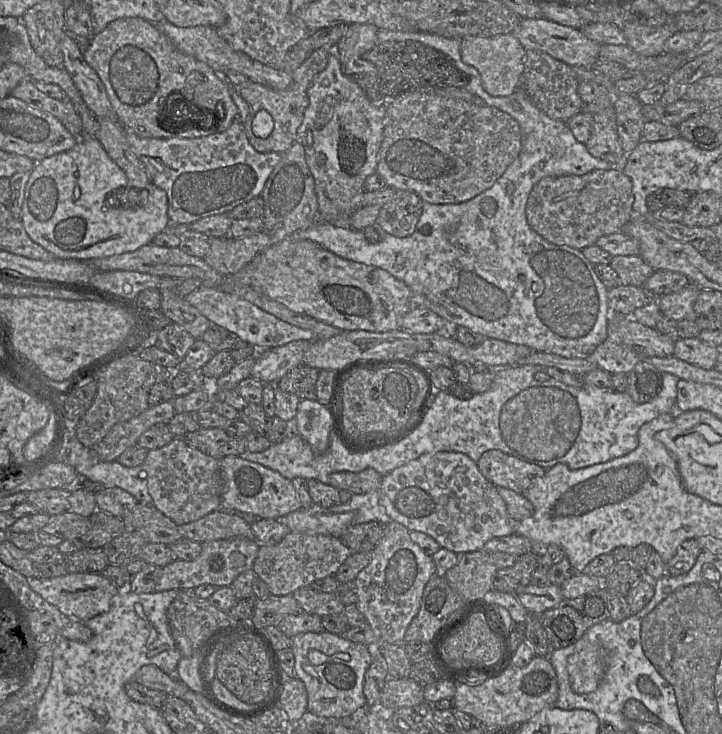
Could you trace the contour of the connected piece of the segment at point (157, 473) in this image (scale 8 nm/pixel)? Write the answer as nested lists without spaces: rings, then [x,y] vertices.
[[[181,438],[149,450],[142,463],[147,473],[147,488],[154,507],[177,525],[194,522],[222,508],[220,461],[188,445]]]

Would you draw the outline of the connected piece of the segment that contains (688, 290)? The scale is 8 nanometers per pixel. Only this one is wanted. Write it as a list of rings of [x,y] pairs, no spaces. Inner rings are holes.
[[[691,282],[676,292],[657,297],[662,314],[676,322],[684,319],[696,321],[698,314],[693,307],[701,290]]]

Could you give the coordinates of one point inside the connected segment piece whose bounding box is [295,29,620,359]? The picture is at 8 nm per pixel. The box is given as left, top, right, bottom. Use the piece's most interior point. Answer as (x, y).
(478, 264)

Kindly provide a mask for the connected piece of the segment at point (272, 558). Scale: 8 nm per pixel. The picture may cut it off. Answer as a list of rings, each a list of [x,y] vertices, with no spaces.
[[[289,532],[280,543],[259,547],[253,564],[256,576],[266,583],[271,595],[292,595],[296,590],[309,587],[314,582],[333,576],[351,555],[350,550],[340,538],[301,532]]]

